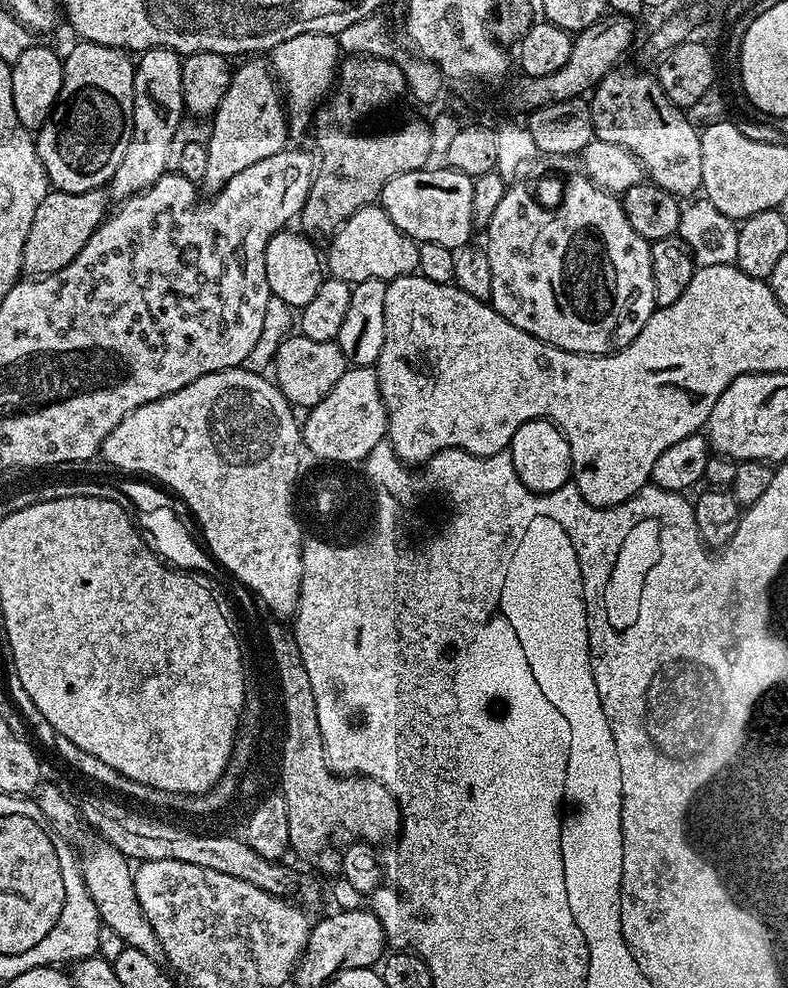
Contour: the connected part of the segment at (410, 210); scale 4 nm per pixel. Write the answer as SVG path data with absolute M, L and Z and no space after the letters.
M441 166L419 168L410 174L398 174L386 182L378 201L385 214L398 226L403 236L425 244L438 242L438 246L446 246L453 250L463 248L473 239L474 225L474 186L473 177L462 174L458 170Z

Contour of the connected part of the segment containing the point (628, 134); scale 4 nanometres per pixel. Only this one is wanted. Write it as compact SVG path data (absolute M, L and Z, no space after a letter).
M620 71L607 72L591 93L592 130L595 139L602 142L614 142L614 146L626 146L630 154L639 158L645 177L662 190L669 192L671 196L688 198L699 193L702 182L702 142L698 128L684 117L687 116L685 109L670 102L670 98L662 90L655 75L648 73L647 76L644 72Z

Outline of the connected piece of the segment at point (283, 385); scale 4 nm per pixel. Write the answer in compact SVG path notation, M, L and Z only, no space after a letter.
M299 334L286 337L277 346L276 361L272 364L273 370L276 371L276 376L274 375L276 387L288 399L289 405L301 408L300 410L318 406L318 402L322 402L322 398L326 398L330 390L334 390L338 378L342 378L342 374L349 366L347 358L335 340L314 342L314 338L306 338Z

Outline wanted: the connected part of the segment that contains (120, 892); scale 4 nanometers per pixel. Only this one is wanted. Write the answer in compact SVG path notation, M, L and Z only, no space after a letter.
M96 842L96 845L82 856L80 870L86 890L94 902L100 915L101 925L108 928L121 941L121 945L142 950L153 962L160 964L160 949L162 942L158 942L158 934L154 934L154 926L142 914L142 902L138 902L138 894L134 886L134 868L127 856L124 856L112 844Z

